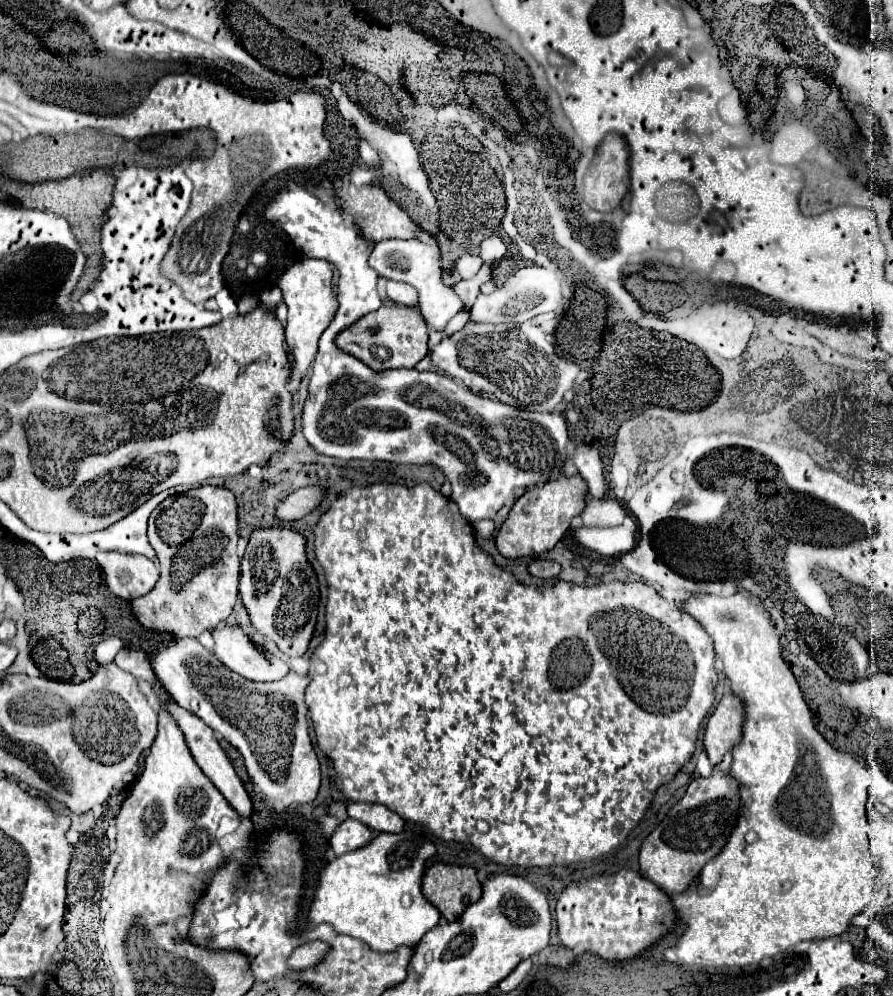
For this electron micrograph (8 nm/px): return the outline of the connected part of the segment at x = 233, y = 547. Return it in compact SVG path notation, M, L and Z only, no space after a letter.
M199 487L181 495L171 495L151 513L147 535L151 547L157 553L161 577L145 597L139 597L131 603L139 623L145 629L171 633L177 639L199 637L203 631L213 631L219 623L225 623L237 601L241 577L241 563L237 557L239 535L235 495L225 487Z

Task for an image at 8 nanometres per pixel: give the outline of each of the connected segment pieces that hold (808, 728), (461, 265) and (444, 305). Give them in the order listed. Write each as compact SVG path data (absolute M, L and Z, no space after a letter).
M735 593L731 597L715 597L715 595L703 595L703 597L691 597L685 603L685 611L695 617L701 627L709 633L709 637L713 639L715 645L715 653L723 659L723 671L727 673L729 681L731 681L731 689L733 693L737 693L739 697L745 699L747 705L747 717L743 723L743 739L739 741L739 745L733 747L733 765L731 765L731 777L739 783L739 795L741 795L741 811L739 811L739 821L735 825L735 829L731 831L727 845L721 849L721 853L713 859L707 861L707 865L701 869L699 879L691 881L691 887L671 895L671 903L675 907L675 915L677 921L685 925L685 931L681 933L675 949L677 949L677 957L683 965L751 965L751 963L759 963L765 957L773 957L801 941L813 941L813 939L827 939L827 937L835 937L845 933L851 927L851 919L855 915L859 915L869 901L873 899L877 887L875 887L875 877L877 877L877 863L871 857L871 845L869 845L869 837L867 837L867 787L869 787L869 773L865 769L865 765L861 765L857 759L853 759L847 753L841 753L837 749L833 749L825 737L815 729L813 725L813 713L809 711L803 693L791 673L791 669L785 665L785 661L781 659L781 645L779 645L779 635L775 629L775 623L771 621L769 611L763 607L763 603L749 595L749 593Z
M465 253L459 261L457 261L457 271L459 271L459 275L463 277L463 279L471 279L477 271L479 271L479 267L481 267L481 259L477 257L477 255L469 255L469 253Z
M419 239L381 241L375 244L368 263L381 277L411 283L419 291L419 307L431 331L441 333L457 313L457 309L463 309L461 299L451 291L451 287L443 285L441 281L441 255L437 245L427 245Z

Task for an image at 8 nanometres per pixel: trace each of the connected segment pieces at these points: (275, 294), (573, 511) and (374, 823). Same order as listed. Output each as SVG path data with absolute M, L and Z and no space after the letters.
M273 287L273 289L267 289L265 293L261 293L261 303L271 309L271 311L277 311L279 303L283 301L283 293L279 287Z
M561 475L555 481L547 481L543 487L533 487L525 491L515 505L511 507L505 523L495 535L495 545L499 553L507 559L517 557L537 557L555 547L555 543L565 535L571 525L571 519L583 511L587 483L583 477L565 477Z
M347 803L347 813L353 819L359 819L375 833L399 833L403 831L403 819L389 811L385 805L371 805L371 803Z

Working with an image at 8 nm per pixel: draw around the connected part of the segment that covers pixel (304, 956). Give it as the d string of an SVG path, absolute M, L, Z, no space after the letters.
M309 941L309 943L301 943L295 953L289 955L287 959L287 967L295 969L297 973L305 971L305 969L315 969L331 951L331 945L327 945L325 941Z

